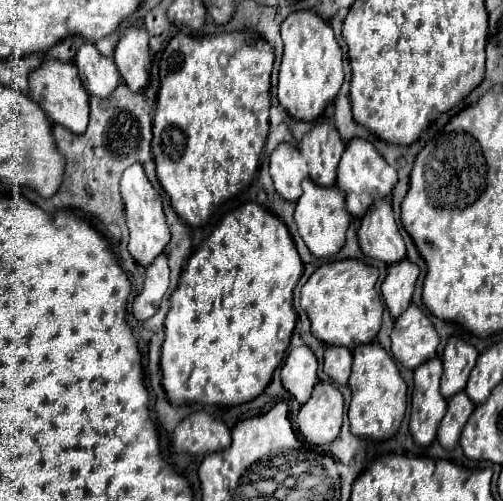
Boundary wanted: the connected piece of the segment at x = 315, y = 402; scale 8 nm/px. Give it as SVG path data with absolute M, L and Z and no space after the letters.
M319 382L309 402L305 402L305 406L301 406L297 414L301 436L305 438L305 442L313 446L327 446L337 438L341 422L343 422L341 392L329 382Z

